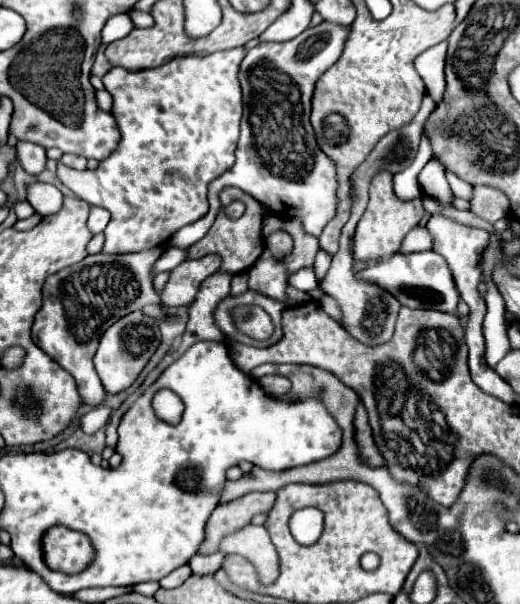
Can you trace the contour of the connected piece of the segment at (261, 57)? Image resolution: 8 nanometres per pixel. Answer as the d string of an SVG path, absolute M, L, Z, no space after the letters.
M320 23L316 27L306 29L296 39L290 39L286 43L262 43L246 53L246 57L240 65L240 85L242 85L242 93L244 93L244 117L242 117L240 141L237 143L236 163L226 173L222 173L218 179L214 179L210 183L210 189L208 189L210 211L202 219L178 229L170 237L170 243L168 243L170 247L188 249L190 245L200 241L210 231L218 213L222 211L222 203L220 203L218 195L224 187L238 187L238 189L248 191L254 199L258 199L260 203L266 203L272 209L272 213L276 213L282 219L296 217L296 215L302 217L304 229L310 235L318 237L322 233L324 225L336 213L338 183L336 183L334 163L316 145L315 132L310 122L311 99L316 81L322 77L322 73L326 69L330 69L340 59L344 47L346 47L346 41L350 37L350 31L352 31L352 25Z

